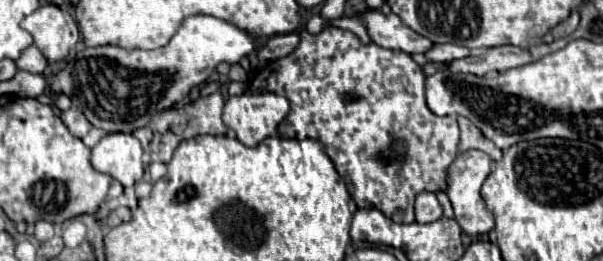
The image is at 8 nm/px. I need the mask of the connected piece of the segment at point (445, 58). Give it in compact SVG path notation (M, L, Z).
M437 44L435 50L429 50L425 56L433 62L451 62L451 60L471 56L471 50L465 46L457 46L457 44Z

